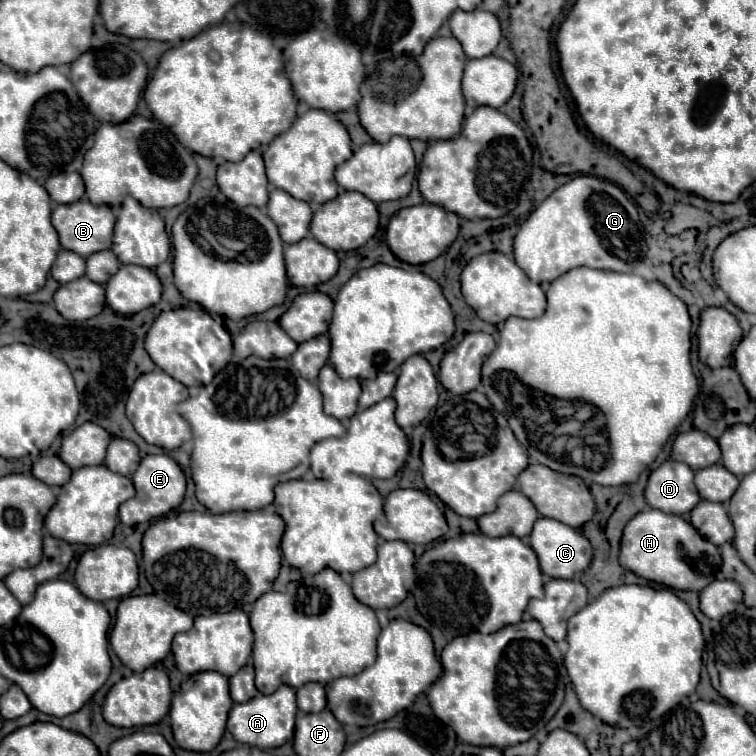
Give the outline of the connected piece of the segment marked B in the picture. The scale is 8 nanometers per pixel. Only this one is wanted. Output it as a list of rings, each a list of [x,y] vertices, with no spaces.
[[[87,198],[77,200],[75,204],[59,204],[51,214],[51,222],[59,234],[59,242],[65,250],[71,250],[83,258],[111,248],[111,232],[115,226],[115,216],[109,206],[93,206]]]

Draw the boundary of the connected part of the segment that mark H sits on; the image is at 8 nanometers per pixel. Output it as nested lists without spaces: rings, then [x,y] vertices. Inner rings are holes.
[[[661,510],[639,512],[623,530],[619,564],[637,576],[659,582],[673,590],[703,590],[721,570],[721,554],[715,544],[699,536],[681,516]]]

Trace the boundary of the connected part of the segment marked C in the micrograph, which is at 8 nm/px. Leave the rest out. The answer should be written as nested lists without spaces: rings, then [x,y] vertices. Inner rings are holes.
[[[539,518],[533,524],[531,548],[539,556],[541,572],[551,578],[575,578],[591,564],[591,558],[593,558],[591,542],[575,528],[571,528],[559,520],[553,520],[553,518]]]

